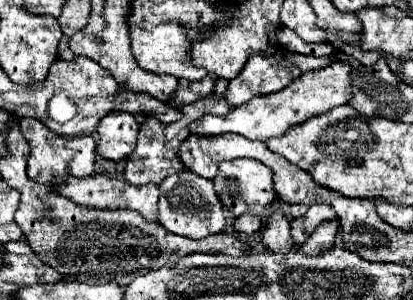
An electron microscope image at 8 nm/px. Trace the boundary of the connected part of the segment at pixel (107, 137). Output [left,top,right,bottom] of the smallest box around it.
[97,111,139,161]

